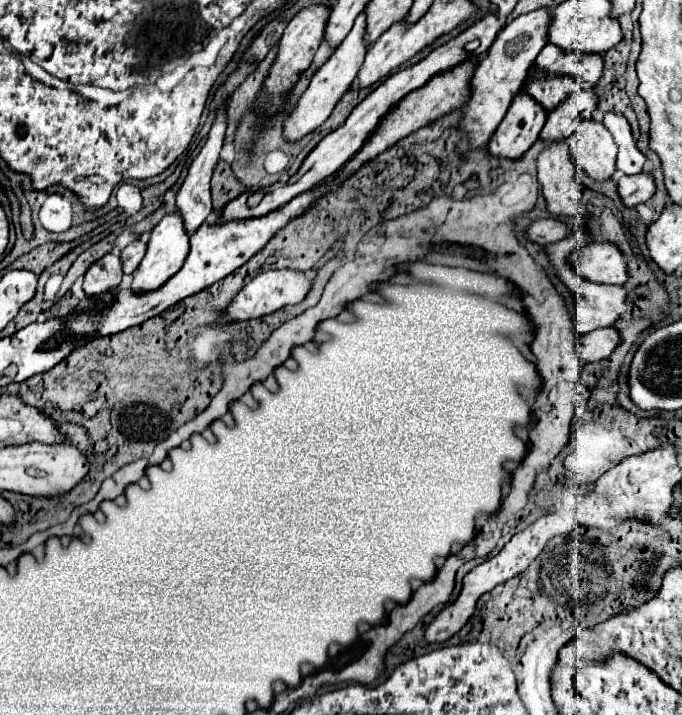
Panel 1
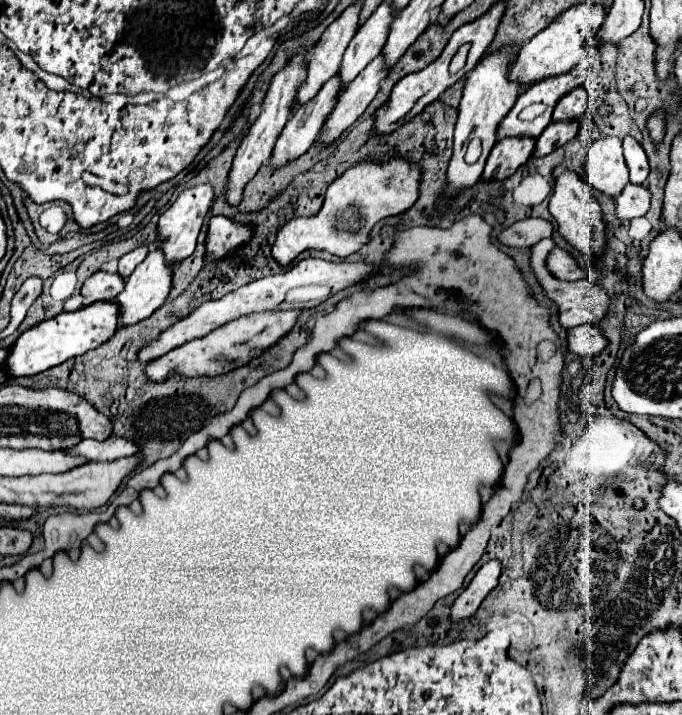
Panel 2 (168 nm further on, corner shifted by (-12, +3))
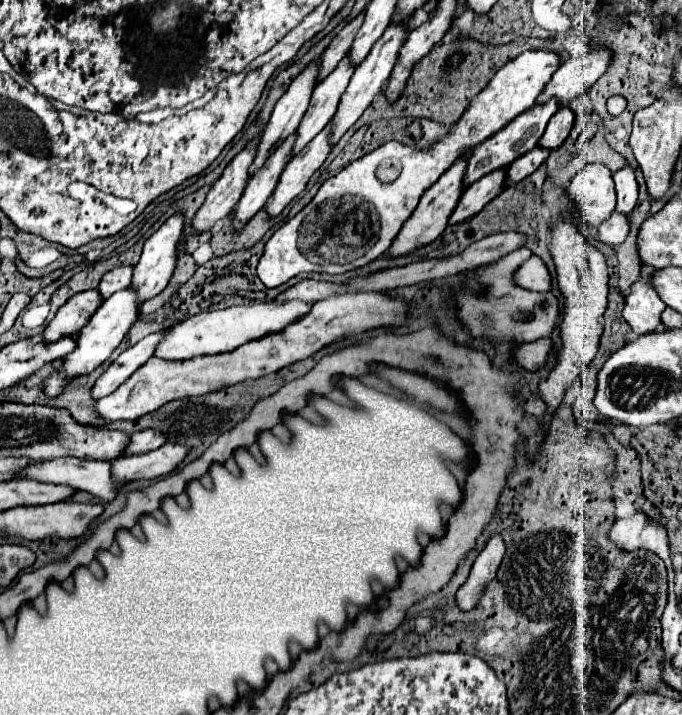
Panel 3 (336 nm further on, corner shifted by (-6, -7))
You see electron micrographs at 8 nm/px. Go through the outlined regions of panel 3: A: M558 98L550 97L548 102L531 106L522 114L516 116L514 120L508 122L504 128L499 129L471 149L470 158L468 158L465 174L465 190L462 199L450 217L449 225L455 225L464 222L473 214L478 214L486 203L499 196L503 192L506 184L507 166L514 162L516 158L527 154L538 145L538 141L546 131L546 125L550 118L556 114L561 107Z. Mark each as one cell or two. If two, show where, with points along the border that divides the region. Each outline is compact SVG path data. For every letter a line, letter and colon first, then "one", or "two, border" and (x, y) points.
A: two, border (506, 167), (497, 167), (465, 187)

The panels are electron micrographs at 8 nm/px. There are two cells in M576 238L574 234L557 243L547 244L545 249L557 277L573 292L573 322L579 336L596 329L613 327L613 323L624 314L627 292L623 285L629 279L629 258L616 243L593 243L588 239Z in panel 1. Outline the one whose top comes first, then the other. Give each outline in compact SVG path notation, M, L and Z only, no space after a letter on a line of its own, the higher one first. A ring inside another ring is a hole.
M577 235L567 237L557 243L547 244L545 247L548 252L551 265L553 266L557 277L573 292L574 306L572 307L573 322L575 323L577 336L585 333L591 333L596 329L613 327L613 323L620 319L624 314L627 304L627 292L623 285L612 285L605 283L596 283L585 280L577 275L576 268L573 268L573 252L589 245L588 239L576 239Z
M605 241L581 247L572 254L573 268L580 278L596 283L625 285L629 279L629 258L616 243Z

